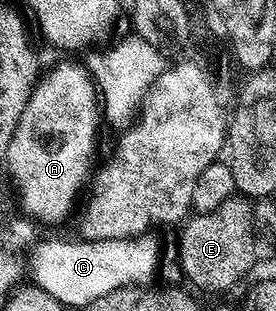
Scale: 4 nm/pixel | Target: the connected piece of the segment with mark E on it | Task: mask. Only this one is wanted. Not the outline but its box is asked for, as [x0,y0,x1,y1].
[179,194,257,292]

